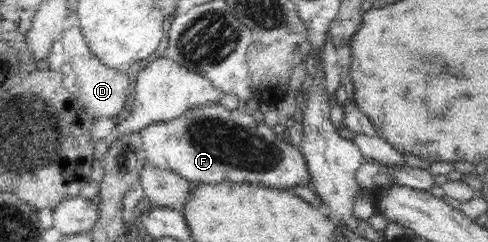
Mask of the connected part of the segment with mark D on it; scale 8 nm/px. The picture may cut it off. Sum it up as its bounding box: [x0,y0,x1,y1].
[61,26,132,119]

